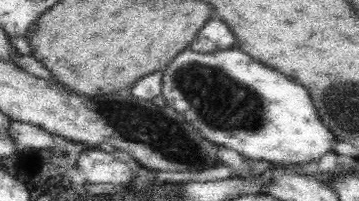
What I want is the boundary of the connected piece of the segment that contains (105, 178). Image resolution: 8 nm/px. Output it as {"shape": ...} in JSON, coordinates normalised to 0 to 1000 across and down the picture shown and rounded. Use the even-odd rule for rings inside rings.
{"shape":[[[276,731],[228,756],[217,776],[214,826],[251,915],[345,920],[368,896],[368,841],[351,811],[320,786],[304,746]]]}

